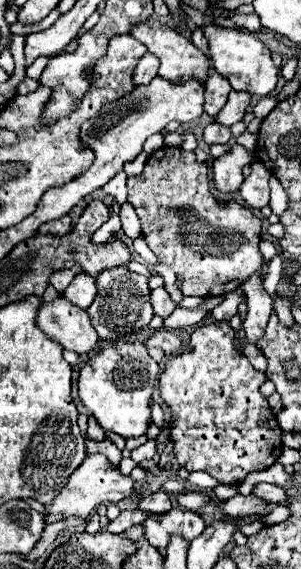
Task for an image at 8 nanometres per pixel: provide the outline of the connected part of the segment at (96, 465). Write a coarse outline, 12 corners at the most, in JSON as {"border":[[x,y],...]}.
{"border":[[87,453],[47,507],[47,523],[87,519],[119,503],[135,481],[101,453]]}

